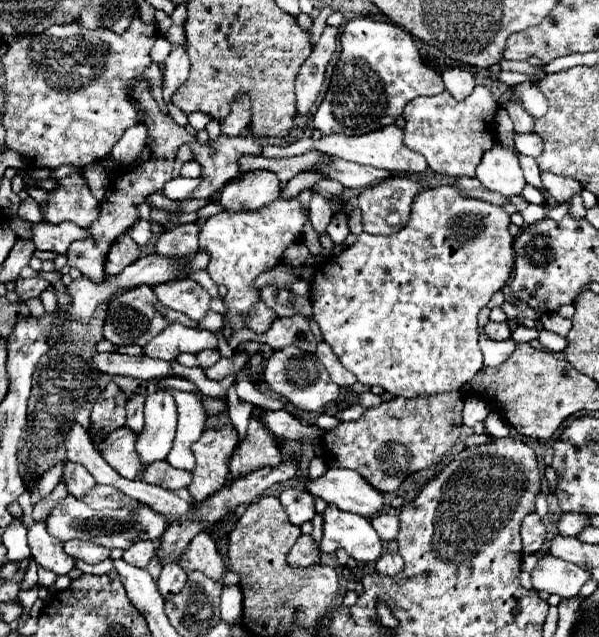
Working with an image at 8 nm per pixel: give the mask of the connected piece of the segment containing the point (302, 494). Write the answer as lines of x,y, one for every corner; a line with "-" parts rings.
287,489
279,495
281,505
287,511
287,517
293,525
301,525
305,521
311,521
315,515
313,495
305,489

